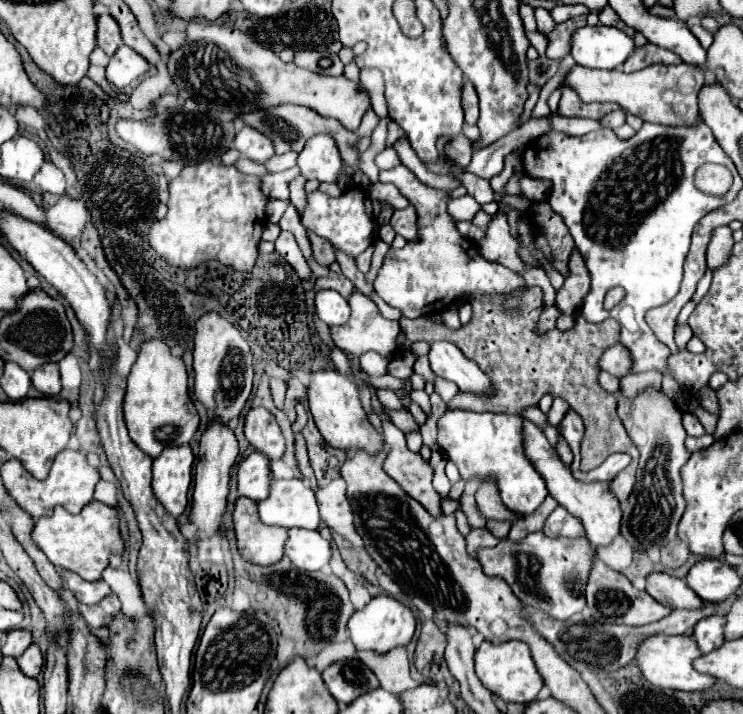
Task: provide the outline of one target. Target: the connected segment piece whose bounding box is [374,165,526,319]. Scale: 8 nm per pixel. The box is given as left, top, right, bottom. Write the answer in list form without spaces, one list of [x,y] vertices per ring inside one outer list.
[[[398,165],[396,169],[380,171],[382,183],[392,183],[400,189],[400,193],[416,207],[418,213],[418,239],[408,241],[402,249],[392,249],[384,257],[384,265],[374,281],[376,295],[382,297],[388,305],[402,311],[404,317],[422,317],[426,307],[432,307],[436,311],[442,311],[448,303],[454,303],[467,293],[470,295],[480,293],[487,295],[508,294],[510,291],[522,289],[524,279],[498,265],[486,261],[478,249],[474,251],[474,245],[460,237],[454,219],[446,211],[448,203],[448,191],[432,189],[416,179],[416,175],[406,169],[404,165]]]

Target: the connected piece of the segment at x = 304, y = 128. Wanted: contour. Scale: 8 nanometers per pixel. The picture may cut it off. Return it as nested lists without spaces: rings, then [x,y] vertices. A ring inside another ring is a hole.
[[[278,105],[278,107],[266,109],[266,111],[264,111],[264,109],[258,109],[258,111],[254,111],[254,113],[240,115],[240,117],[244,119],[246,125],[250,125],[250,127],[254,127],[254,129],[260,129],[266,137],[270,137],[272,143],[274,143],[274,147],[276,147],[276,153],[280,153],[280,155],[286,153],[286,151],[296,151],[296,153],[300,153],[302,147],[304,147],[304,143],[306,143],[310,137],[314,137],[316,133],[328,133],[330,137],[334,137],[334,141],[336,141],[336,145],[338,145],[338,149],[340,149],[342,161],[344,161],[346,165],[350,165],[350,167],[358,167],[360,155],[358,155],[358,151],[356,151],[356,147],[354,147],[356,141],[358,141],[358,137],[356,137],[352,131],[344,129],[344,125],[340,125],[340,121],[322,117],[322,115],[318,115],[316,111],[312,111],[312,109],[308,109],[308,107],[300,107],[300,105]]]

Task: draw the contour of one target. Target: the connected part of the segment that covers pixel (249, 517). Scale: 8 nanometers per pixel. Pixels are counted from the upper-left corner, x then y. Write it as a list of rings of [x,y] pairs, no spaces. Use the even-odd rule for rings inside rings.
[[[238,497],[234,503],[232,521],[242,559],[254,565],[274,565],[282,559],[282,549],[288,537],[286,529],[262,525],[256,511],[256,501]]]

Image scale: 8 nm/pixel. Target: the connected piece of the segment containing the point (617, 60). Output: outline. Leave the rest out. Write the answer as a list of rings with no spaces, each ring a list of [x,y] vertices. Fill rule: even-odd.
[[[584,25],[570,41],[570,55],[588,69],[618,69],[634,51],[634,41],[616,27]]]

